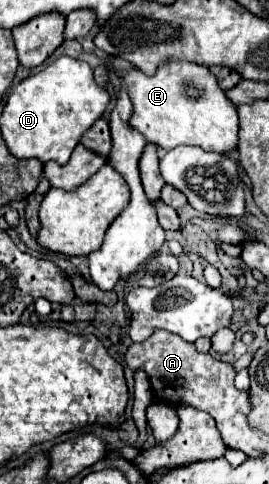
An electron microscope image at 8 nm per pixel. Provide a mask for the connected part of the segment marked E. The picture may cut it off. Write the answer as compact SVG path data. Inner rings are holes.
M172 59L160 63L154 75L146 75L140 69L126 69L120 81L132 101L134 115L130 115L128 123L132 129L140 131L148 143L154 143L166 151L174 149L176 145L198 145L216 153L236 149L236 107L226 99L208 67Z

